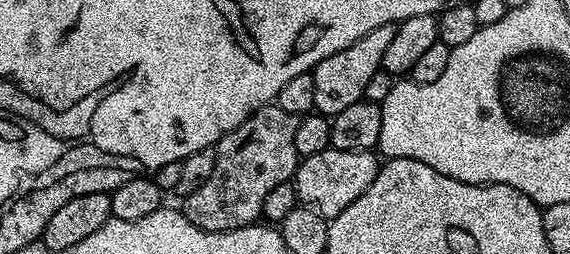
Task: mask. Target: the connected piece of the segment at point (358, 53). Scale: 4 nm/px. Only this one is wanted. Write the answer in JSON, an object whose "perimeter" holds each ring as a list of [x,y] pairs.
{"perimeter":[[[382,26],[373,28],[373,32],[365,32],[361,40],[349,44],[349,48],[341,48],[341,52],[333,52],[333,56],[325,56],[310,71],[313,76],[313,100],[315,110],[320,115],[334,116],[337,112],[345,112],[349,104],[357,104],[364,101],[367,85],[375,78],[375,73],[380,73],[385,48],[393,40],[395,26]]]}

